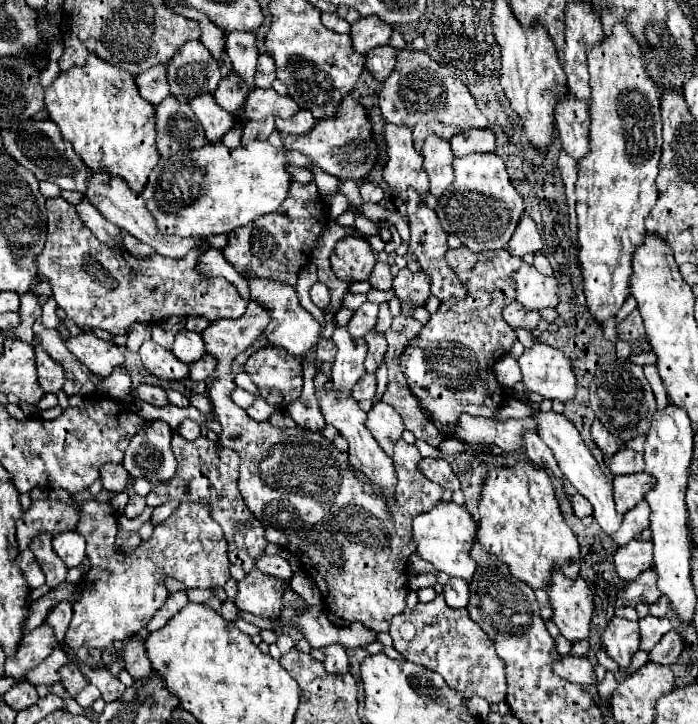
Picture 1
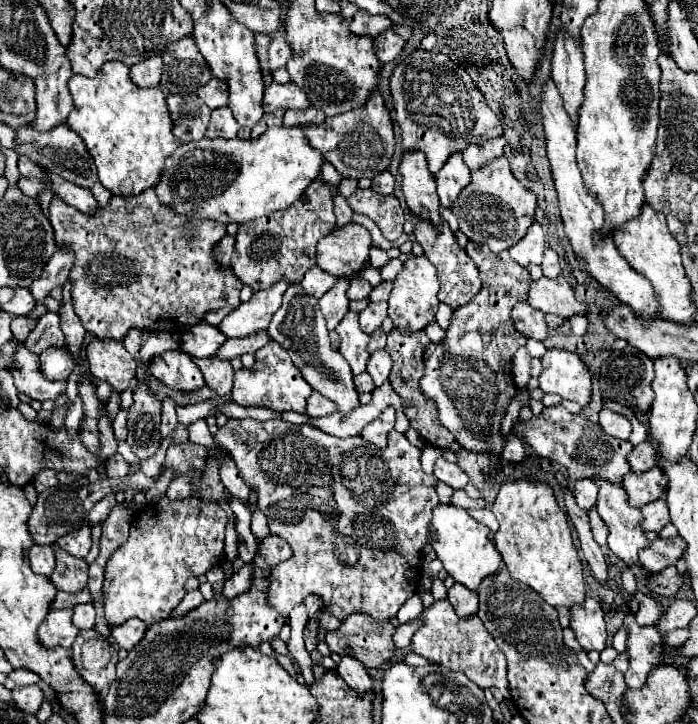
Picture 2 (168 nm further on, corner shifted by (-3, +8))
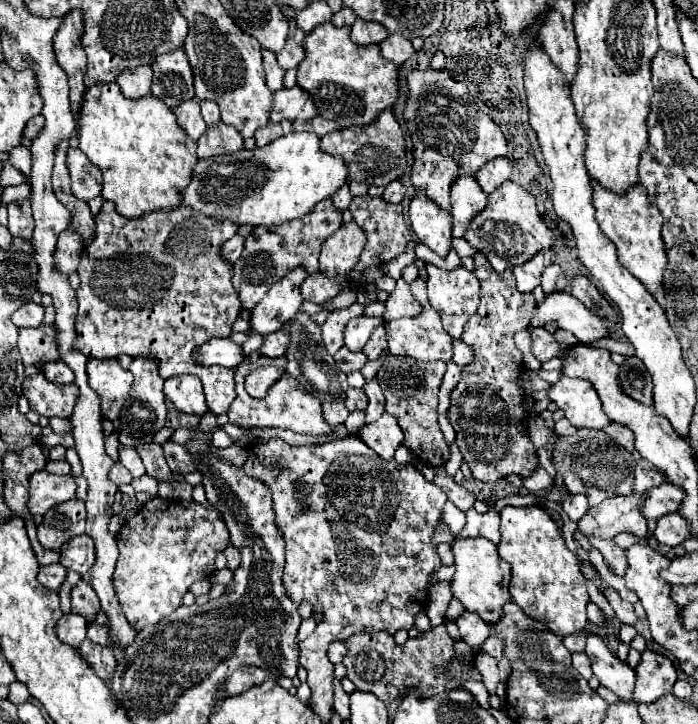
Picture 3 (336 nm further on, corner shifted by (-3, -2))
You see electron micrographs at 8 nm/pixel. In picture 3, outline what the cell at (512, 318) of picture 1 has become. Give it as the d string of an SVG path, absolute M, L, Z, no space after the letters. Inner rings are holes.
M529 326L527 332L531 336L531 352L533 352L533 356L537 360L547 362L547 360L551 360L551 358L555 358L559 354L559 346L557 346L553 334L549 334L545 328Z

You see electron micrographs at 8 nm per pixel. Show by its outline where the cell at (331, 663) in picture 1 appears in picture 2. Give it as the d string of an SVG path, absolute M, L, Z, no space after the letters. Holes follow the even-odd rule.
M343 656L337 666L337 674L349 684L349 688L357 688L359 694L373 692L373 680L371 680L369 672L355 658Z

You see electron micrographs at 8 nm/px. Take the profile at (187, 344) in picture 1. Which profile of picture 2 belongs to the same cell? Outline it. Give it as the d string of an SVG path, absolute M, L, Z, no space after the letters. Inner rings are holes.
M207 322L185 328L181 332L181 348L187 354L197 356L197 358L213 356L213 352L217 352L217 348L221 348L221 344L225 340L227 340L227 336L219 328L207 324Z

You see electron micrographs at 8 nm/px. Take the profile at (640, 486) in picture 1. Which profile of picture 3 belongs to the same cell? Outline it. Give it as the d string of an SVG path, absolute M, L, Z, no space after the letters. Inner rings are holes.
M663 482L661 486L655 486L645 492L645 500L641 502L639 510L647 520L655 520L669 512L675 512L679 500L681 500L681 488Z

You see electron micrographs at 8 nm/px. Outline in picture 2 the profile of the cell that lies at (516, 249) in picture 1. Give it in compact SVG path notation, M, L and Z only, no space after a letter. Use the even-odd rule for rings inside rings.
M535 222L527 236L523 240L519 240L513 248L509 248L509 256L513 260L517 260L517 264L521 264L523 268L527 268L529 264L541 264L543 260L543 250L545 250L545 234L543 228L539 226L539 222Z

